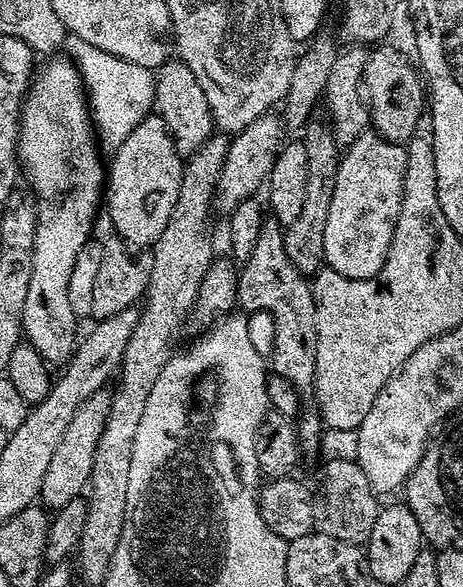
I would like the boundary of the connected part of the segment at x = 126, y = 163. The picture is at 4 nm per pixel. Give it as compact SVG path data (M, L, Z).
M158 114L147 116L136 126L133 134L121 142L119 148L114 149L112 160L109 160L109 173L105 178L105 216L111 219L115 227L114 235L128 245L154 245L159 239L161 230L169 226L169 214L173 214L173 206L177 206L177 190L181 190L184 157L173 146L173 138L167 133L167 127Z

